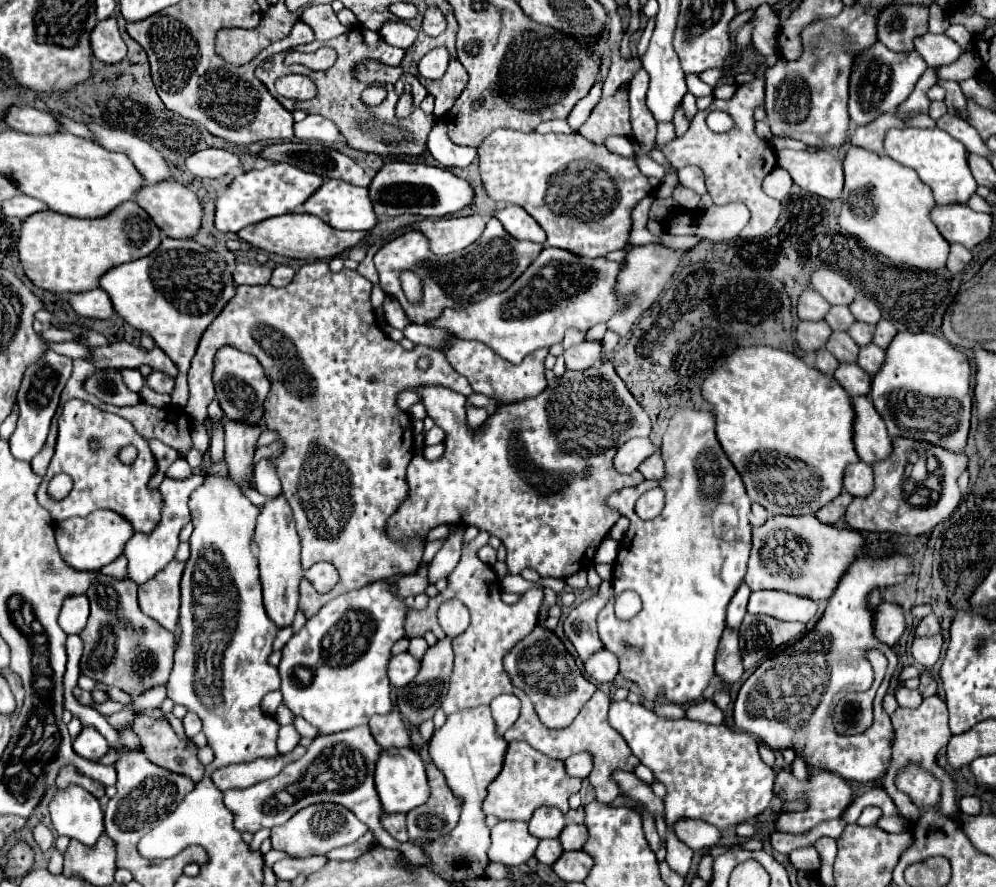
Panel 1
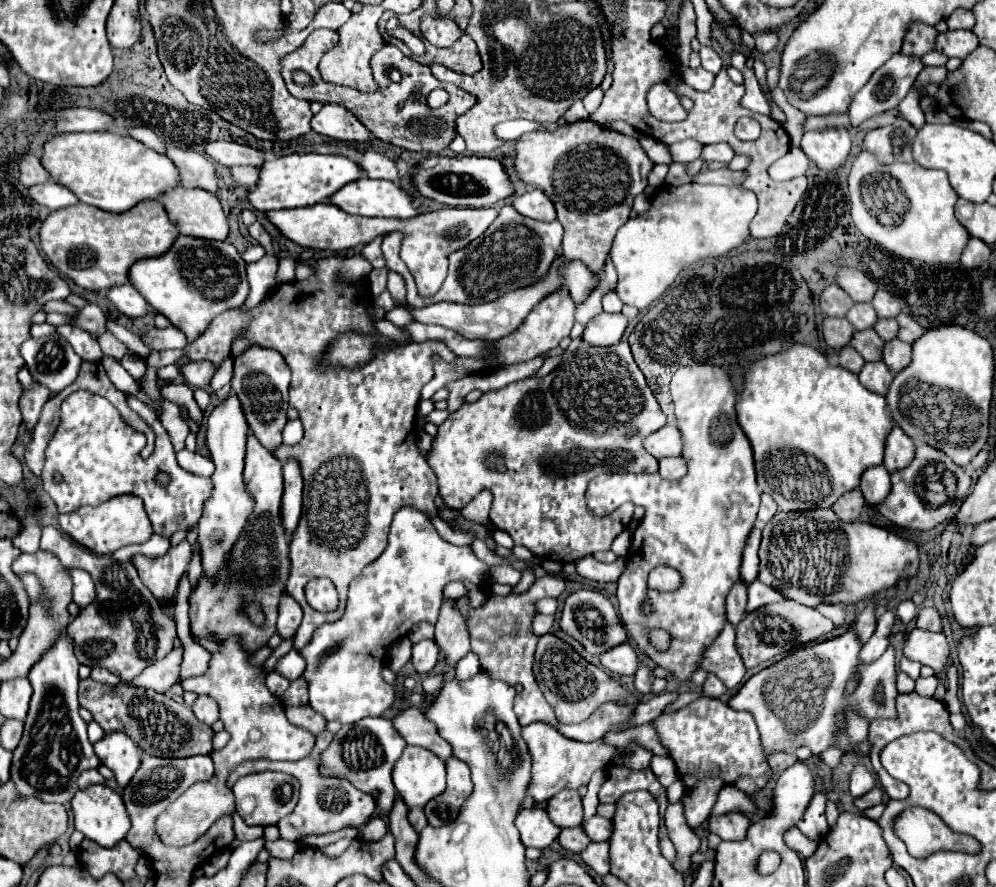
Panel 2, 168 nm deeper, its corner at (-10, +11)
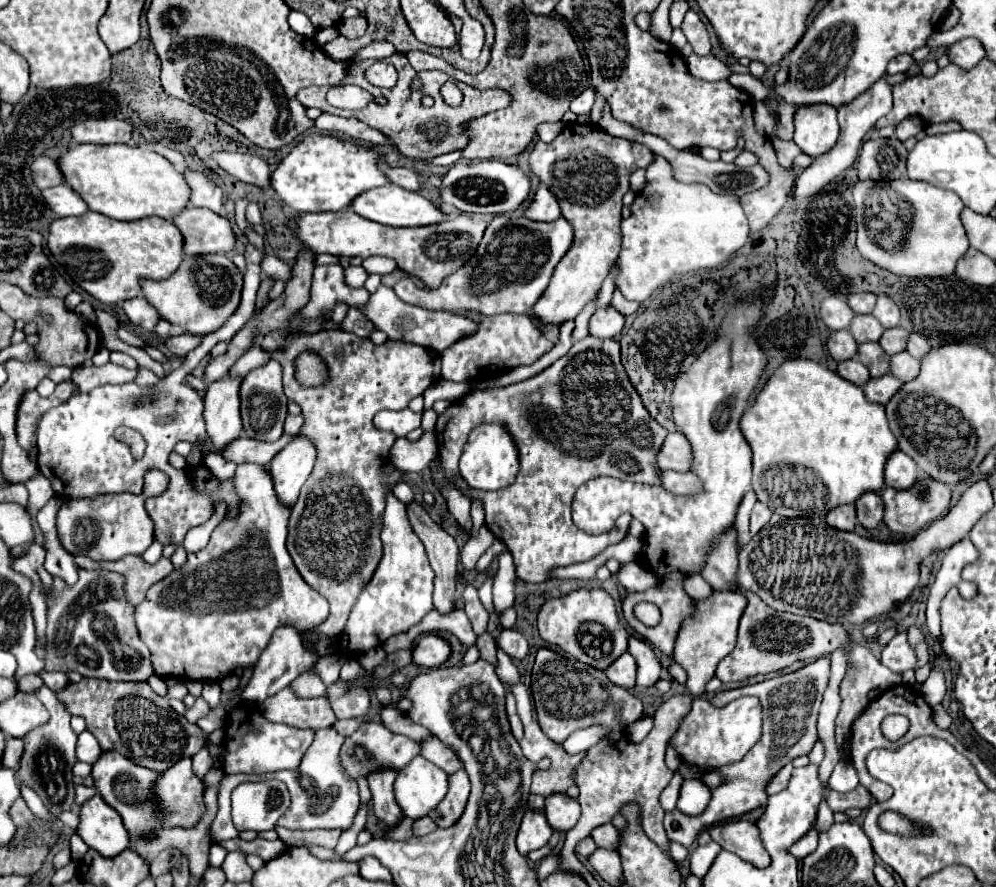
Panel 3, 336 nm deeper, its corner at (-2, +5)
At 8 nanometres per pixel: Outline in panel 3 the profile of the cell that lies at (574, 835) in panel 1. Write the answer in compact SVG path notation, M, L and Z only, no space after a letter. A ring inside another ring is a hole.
M603 824L603 826L595 828L591 832L591 836L597 842L597 846L607 848L607 850L617 850L617 846L621 844L621 832L613 824Z

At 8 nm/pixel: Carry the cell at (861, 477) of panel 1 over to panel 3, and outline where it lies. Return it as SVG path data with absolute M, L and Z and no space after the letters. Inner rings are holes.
M875 492L863 494L857 502L857 520L865 530L873 530L883 520L883 500Z

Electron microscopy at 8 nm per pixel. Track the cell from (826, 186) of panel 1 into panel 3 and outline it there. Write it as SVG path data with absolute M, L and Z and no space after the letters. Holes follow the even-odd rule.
M829 104L795 106L793 142L809 156L817 158L831 150L839 136L837 108Z

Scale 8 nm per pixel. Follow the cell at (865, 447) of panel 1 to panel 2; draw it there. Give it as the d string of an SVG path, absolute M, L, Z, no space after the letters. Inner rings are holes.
M893 426L889 438L885 438L885 458L883 464L889 472L905 468L915 454L915 444L913 440L909 440L909 436L905 436L905 432L901 432L901 428Z

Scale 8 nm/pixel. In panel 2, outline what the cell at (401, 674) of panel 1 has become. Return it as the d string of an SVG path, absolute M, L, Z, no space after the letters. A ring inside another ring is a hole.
M421 640L413 646L411 662L417 672L431 672L439 660L439 648L433 640Z

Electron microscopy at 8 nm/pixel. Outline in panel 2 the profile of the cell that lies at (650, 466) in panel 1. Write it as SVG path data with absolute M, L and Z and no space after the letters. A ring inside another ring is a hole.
M677 456L677 458L661 458L659 460L659 474L663 478L677 480L677 478L685 476L685 472L687 472L687 466L685 466L685 460L681 456Z

